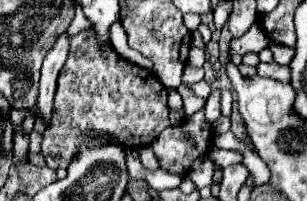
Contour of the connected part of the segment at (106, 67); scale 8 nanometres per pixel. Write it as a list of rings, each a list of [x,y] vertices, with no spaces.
[[[92,28],[82,30],[70,40],[68,60],[58,76],[58,90],[54,98],[52,120],[42,136],[42,154],[44,154],[46,164],[54,170],[66,168],[70,164],[70,158],[76,154],[78,144],[82,142],[82,136],[86,130],[106,132],[114,140],[122,142],[126,148],[150,146],[154,138],[158,138],[158,132],[170,126],[166,96],[168,96],[168,90],[158,82],[158,78],[154,78],[150,70],[142,70],[140,66],[122,58],[110,42],[98,42],[96,32]]]

